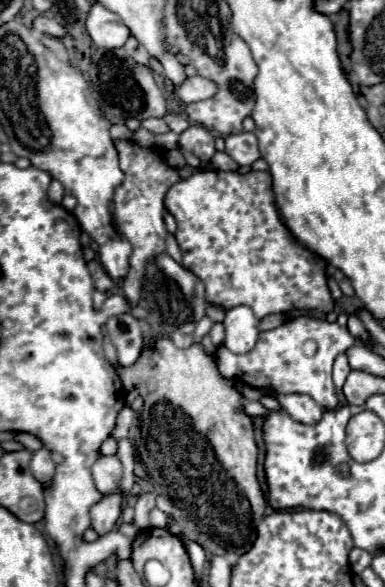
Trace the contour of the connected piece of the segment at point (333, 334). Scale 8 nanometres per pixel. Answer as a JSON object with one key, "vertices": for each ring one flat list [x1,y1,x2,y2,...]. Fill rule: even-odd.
{"vertices":[[298,316,278,328,260,332,258,344,248,354,232,354,224,346,216,350,216,364,222,378,244,382,252,388,274,390,276,394,308,394,322,408,332,410,338,406,336,388,332,382,332,358,354,346,356,338,344,326,314,316],[306,344,306,352,304,352]]}

